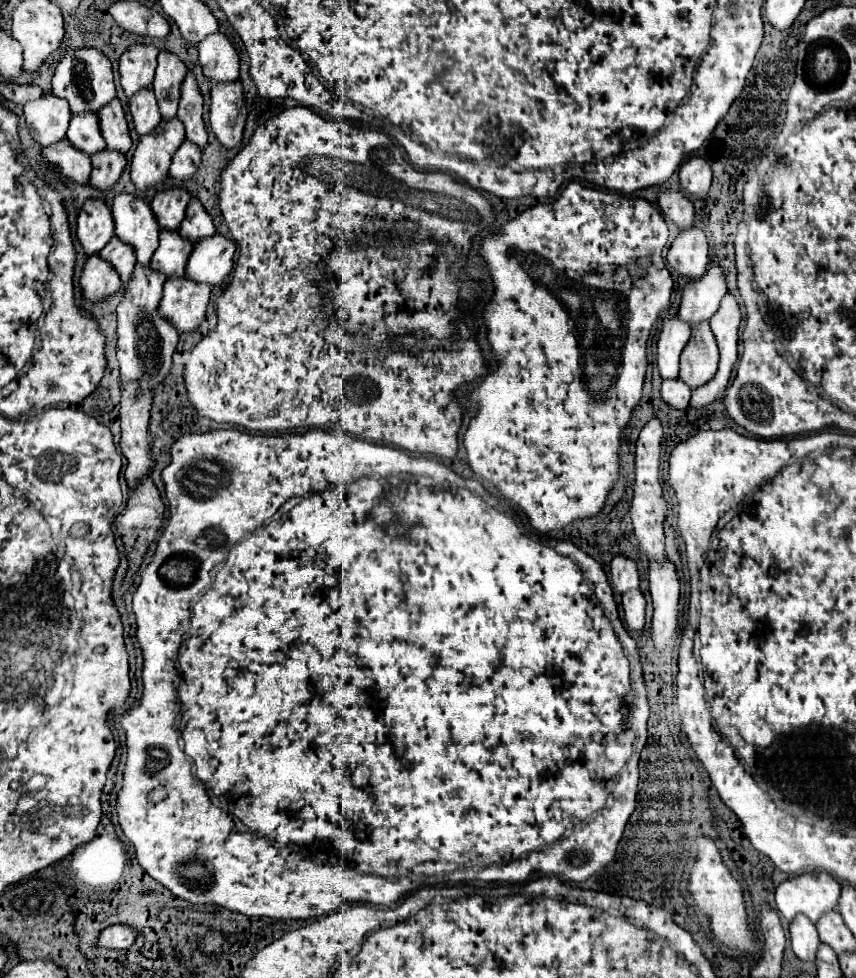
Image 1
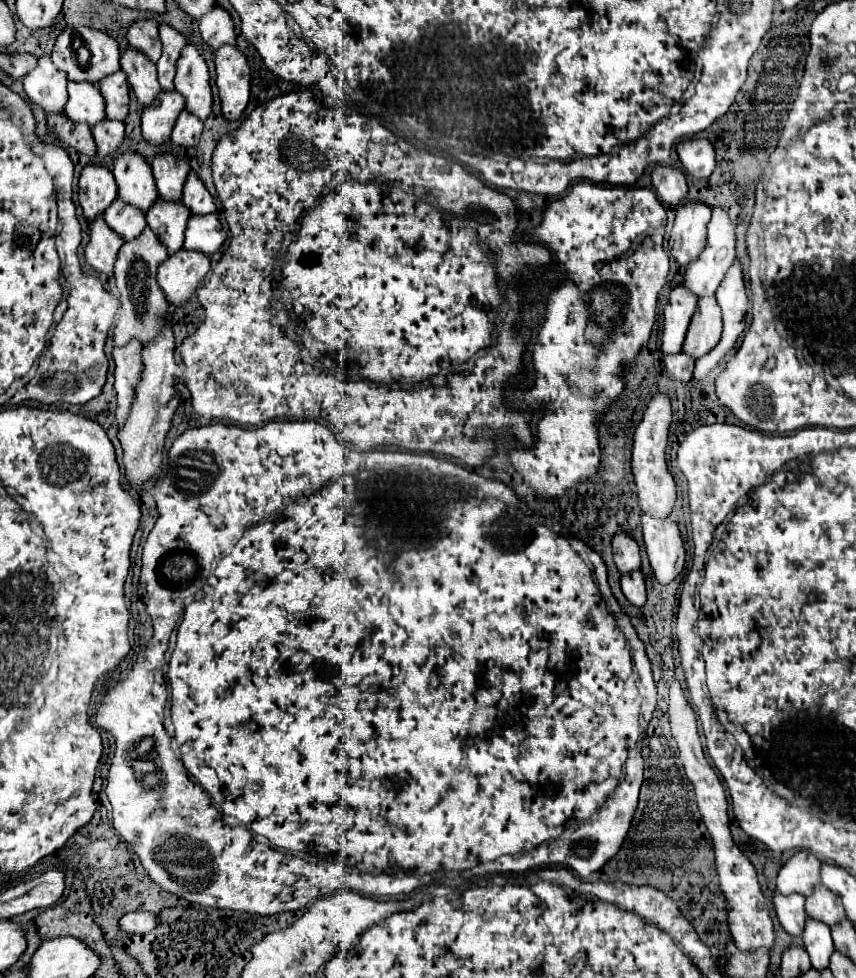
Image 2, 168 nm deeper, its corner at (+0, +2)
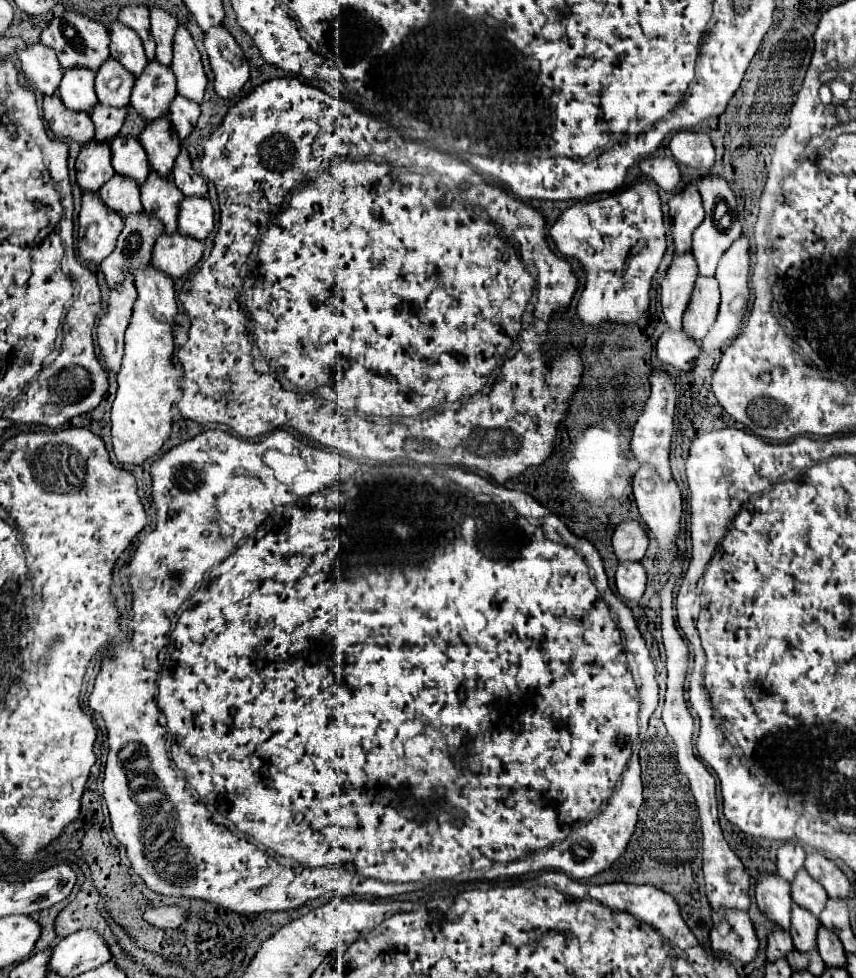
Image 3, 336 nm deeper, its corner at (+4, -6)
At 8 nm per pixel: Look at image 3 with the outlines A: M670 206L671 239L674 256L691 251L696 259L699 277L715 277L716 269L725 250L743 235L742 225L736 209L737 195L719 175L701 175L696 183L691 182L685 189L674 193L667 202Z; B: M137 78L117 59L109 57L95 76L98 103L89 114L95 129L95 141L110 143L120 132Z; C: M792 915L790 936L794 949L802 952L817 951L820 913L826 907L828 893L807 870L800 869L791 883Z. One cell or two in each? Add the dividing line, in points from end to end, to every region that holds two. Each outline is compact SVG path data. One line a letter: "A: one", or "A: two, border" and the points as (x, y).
A: two, border (696, 183), (704, 216), (703, 220), (692, 232), (691, 250)
B: two, border (98, 103), (112, 107), (126, 108)
C: two, border (793, 903), (807, 909), (818, 918)

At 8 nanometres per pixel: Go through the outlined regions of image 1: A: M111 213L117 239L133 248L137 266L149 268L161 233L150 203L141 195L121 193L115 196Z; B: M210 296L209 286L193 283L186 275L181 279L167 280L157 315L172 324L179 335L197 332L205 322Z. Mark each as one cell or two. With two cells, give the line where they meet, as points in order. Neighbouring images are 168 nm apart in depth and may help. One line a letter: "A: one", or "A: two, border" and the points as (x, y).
A: one
B: one

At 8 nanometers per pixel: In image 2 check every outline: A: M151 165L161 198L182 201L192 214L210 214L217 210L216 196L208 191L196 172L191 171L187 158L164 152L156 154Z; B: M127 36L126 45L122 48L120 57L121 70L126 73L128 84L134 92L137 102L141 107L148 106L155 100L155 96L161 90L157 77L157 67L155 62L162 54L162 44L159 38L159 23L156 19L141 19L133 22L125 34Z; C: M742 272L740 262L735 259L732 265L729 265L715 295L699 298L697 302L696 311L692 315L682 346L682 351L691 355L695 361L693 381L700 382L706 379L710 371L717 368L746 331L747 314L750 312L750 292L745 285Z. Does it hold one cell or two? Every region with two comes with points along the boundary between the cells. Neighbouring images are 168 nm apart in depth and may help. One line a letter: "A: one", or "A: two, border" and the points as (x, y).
A: two, border (191, 171), (183, 182), (181, 200)
B: two, border (126, 44), (128, 43), (134, 48), (139, 49), (154, 63)
C: two, border (715, 295), (722, 318), (720, 337), (709, 350), (694, 360)

